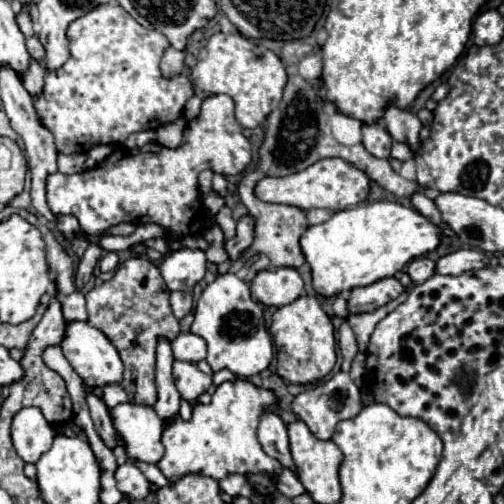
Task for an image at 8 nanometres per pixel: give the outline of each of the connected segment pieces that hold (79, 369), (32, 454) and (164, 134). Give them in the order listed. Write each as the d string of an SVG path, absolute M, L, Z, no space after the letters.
M66 321L60 349L64 357L68 359L68 363L72 365L72 369L84 379L86 385L94 387L94 385L110 385L110 383L122 381L124 365L120 361L116 347L110 343L110 339L100 329L96 329L88 321Z
M24 407L14 415L10 435L16 447L16 453L26 463L36 463L40 455L52 447L54 429L44 419L40 409Z
M178 117L172 123L164 123L162 127L156 129L158 133L158 141L166 147L178 147L180 139L182 139L182 129L186 125L186 117Z

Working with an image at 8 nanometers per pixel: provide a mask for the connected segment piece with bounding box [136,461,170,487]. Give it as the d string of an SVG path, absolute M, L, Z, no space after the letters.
M138 461L136 465L138 465L138 467L140 467L140 471L142 471L142 473L144 473L144 475L152 481L152 483L156 483L158 487L168 487L168 485L170 485L170 483L168 483L168 479L160 473L160 469L158 469L156 465L150 465L150 463L140 463L140 461Z

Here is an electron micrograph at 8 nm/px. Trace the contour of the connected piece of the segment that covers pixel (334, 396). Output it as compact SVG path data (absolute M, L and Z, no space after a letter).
M338 371L334 377L330 377L328 381L316 385L314 389L306 389L300 395L294 397L292 403L292 411L310 427L310 431L318 437L318 439L330 439L336 423L342 419L350 419L356 417L358 411L362 409L362 401L360 401L360 391L354 385L352 377L344 371Z

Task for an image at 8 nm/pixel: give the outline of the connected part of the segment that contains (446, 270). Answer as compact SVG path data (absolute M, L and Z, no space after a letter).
M460 249L450 255L444 255L436 263L436 271L442 275L460 275L464 271L482 269L490 263L490 255L478 249Z

